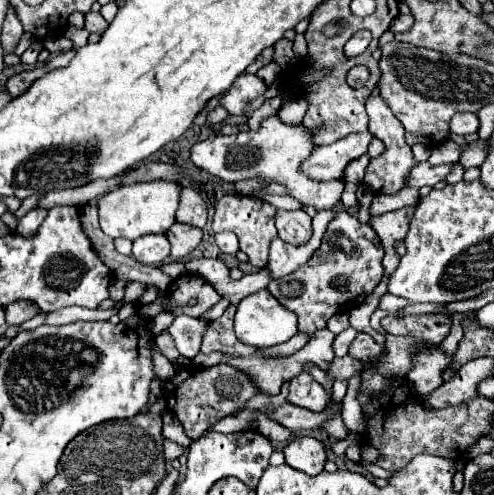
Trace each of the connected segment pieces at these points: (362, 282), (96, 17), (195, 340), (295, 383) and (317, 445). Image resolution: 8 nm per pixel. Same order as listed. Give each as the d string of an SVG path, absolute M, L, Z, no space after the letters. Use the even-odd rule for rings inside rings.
M340 210L334 216L322 240L324 242L320 244L318 252L314 252L314 256L306 264L302 264L298 272L292 272L290 276L284 276L282 280L272 280L268 284L270 294L278 298L282 306L296 312L298 328L310 336L316 330L326 328L328 318L340 312L342 306L350 306L352 302L356 306L362 304L366 294L370 294L384 276L384 248L380 244L380 238L368 224L358 222L358 218L348 214L346 210ZM328 240L342 240L342 248L336 248Z
M96 12L86 14L86 30L88 32L102 34L106 28L108 28L108 22L102 18L102 14L96 14Z
M176 316L172 326L168 328L168 332L172 334L174 342L176 342L176 348L180 352L192 352L192 358L200 352L200 342L202 342L202 332L206 330L206 324L208 322L202 322L198 318L192 318L192 316Z
M302 372L300 376L290 380L286 398L290 404L302 406L312 412L322 412L326 406L326 398L328 398L326 390L308 372Z
M304 436L304 438L294 438L286 448L284 448L286 464L292 466L294 470L300 470L308 476L316 476L324 470L324 462L328 460L326 448L320 440Z

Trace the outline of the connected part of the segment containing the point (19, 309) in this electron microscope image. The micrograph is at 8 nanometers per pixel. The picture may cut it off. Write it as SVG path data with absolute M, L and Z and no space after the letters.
M14 302L14 304L8 304L4 310L6 310L6 324L8 326L22 324L22 322L30 320L32 316L40 314L38 306L30 304L30 302Z

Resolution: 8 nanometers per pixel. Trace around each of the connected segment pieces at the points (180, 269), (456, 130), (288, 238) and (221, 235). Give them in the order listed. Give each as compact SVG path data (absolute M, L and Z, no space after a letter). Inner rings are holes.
M172 262L172 264L162 264L160 268L162 268L162 272L166 272L168 276L172 276L174 280L186 274L186 268L184 268L184 264L182 264L182 262Z
M456 114L452 120L450 120L450 132L452 134L458 134L458 136L466 136L466 134L472 134L472 132L478 132L478 116L476 114Z
M276 210L274 214L278 236L290 244L304 244L312 236L310 216L304 210Z
M218 232L216 236L216 244L220 248L220 252L224 254L236 254L240 248L238 248L238 238L234 232Z

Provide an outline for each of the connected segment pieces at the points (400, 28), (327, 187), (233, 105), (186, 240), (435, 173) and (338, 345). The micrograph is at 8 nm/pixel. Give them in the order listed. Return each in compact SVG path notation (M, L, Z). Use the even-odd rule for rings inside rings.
M398 14L396 18L394 18L394 24L390 24L390 30L396 34L396 32L406 32L406 30L410 30L410 26L412 26L412 16L410 14Z
M278 114L264 118L258 130L240 132L232 136L214 134L192 148L192 162L206 170L208 174L220 178L222 182L238 182L246 178L260 178L268 184L280 184L288 190L288 196L296 198L302 204L310 204L316 210L332 208L344 190L342 180L330 180L330 182L316 182L304 176L300 170L300 164L310 156L310 152L316 148L312 142L314 132L304 128L304 124L286 124L278 118Z
M240 74L238 80L230 86L230 90L220 98L220 106L224 106L232 116L240 116L244 106L250 100L262 96L264 92L266 84L262 84L262 80L258 80L256 74Z
M176 222L168 232L166 232L168 242L172 244L170 260L180 260L188 256L202 240L202 230L190 226L190 224L180 224Z
M420 162L410 170L410 180L406 182L406 186L412 188L422 188L422 186L434 186L436 182L444 180L446 174L450 172L450 164L444 166L432 166L430 162Z
M351 326L339 333L333 342L334 355L336 357L343 357L347 355L349 346L356 335L357 331Z

